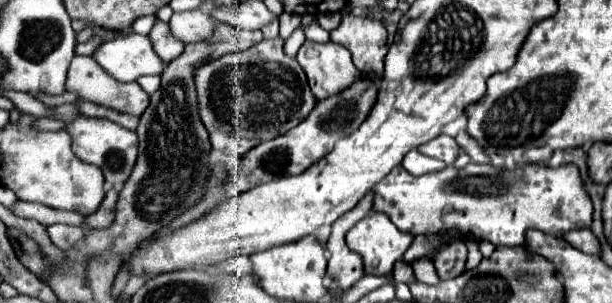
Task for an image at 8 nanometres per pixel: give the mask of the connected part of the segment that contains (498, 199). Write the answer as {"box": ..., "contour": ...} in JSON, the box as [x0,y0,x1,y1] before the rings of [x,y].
{"box":[373,164,591,246],"contour":[[[467,164],[465,168],[445,168],[425,176],[413,176],[403,166],[393,168],[375,188],[373,188],[373,210],[383,212],[391,222],[411,236],[429,236],[443,232],[457,232],[461,238],[487,240],[495,246],[519,246],[525,240],[527,228],[537,228],[551,236],[561,238],[563,232],[575,228],[587,228],[591,224],[591,198],[583,188],[577,166],[563,164],[559,168],[535,168],[535,166],[517,166],[513,170],[495,170],[489,166]]]}

